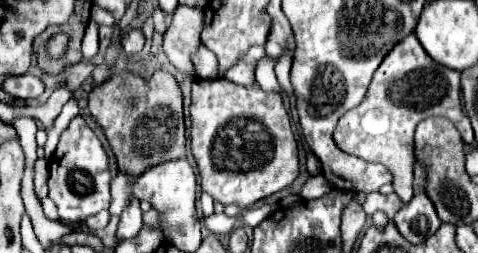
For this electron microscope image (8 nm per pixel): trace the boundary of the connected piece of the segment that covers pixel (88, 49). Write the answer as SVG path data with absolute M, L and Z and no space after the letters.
M91 20L87 30L85 30L85 36L83 36L83 58L93 58L99 50L99 34L97 34L97 22Z

